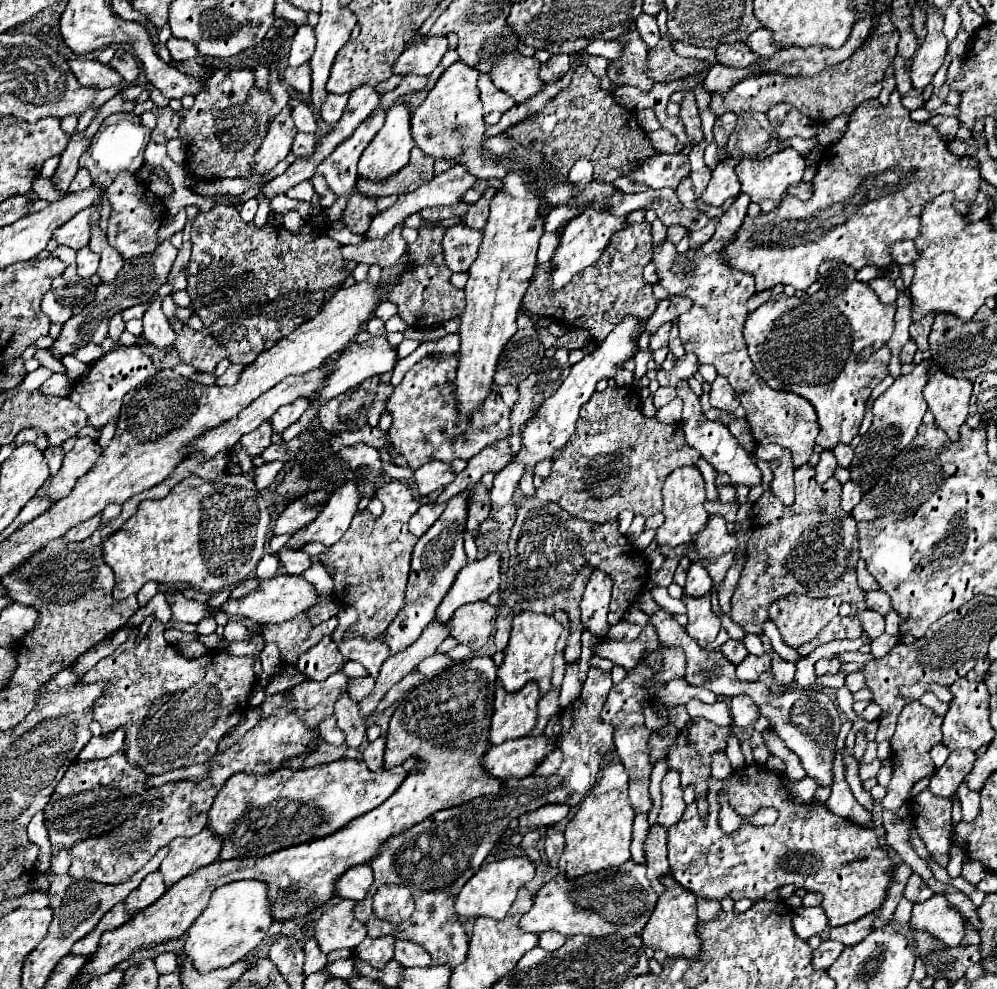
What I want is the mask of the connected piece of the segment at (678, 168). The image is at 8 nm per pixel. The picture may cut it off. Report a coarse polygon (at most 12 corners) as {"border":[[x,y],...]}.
{"border":[[661,153],[629,175],[651,189],[677,189],[687,155]]}

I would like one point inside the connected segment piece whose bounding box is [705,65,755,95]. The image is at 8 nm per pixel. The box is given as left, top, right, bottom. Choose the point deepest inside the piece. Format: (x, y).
(719, 80)

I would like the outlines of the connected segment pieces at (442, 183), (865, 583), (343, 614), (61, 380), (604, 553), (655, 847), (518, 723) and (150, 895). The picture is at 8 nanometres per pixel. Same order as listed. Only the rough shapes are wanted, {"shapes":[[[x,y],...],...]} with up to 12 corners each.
{"shapes":[[[465,167],[435,175],[371,221],[365,239],[383,239],[423,207],[461,201],[475,177]],[[863,559],[857,561],[857,581],[863,591],[879,589]],[[342,607],[337,614],[339,625],[333,641],[342,640],[345,631],[357,620],[352,607]],[[53,375],[41,385],[47,395],[67,397],[71,379],[67,375]],[[523,497],[509,537],[495,647],[519,611],[571,619],[591,573],[613,579],[609,623],[637,601],[643,553],[619,523],[589,523]],[[653,825],[643,843],[651,887],[663,893],[667,875],[667,827]],[[537,683],[497,687],[489,741],[525,737],[537,721]],[[159,871],[149,873],[139,889],[125,899],[135,915],[165,893]]]}

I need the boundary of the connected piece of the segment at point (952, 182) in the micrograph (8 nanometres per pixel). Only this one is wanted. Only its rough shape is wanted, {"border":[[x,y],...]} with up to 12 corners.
{"border":[[861,103],[813,197],[747,217],[725,251],[757,291],[805,291],[827,259],[885,269],[977,159],[901,105]]}

